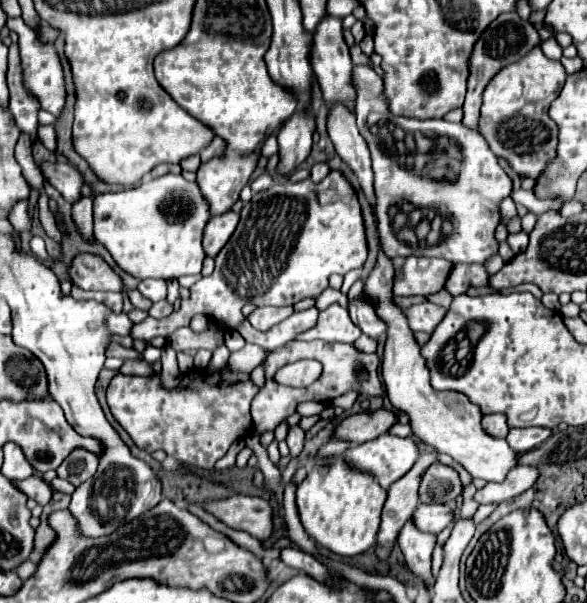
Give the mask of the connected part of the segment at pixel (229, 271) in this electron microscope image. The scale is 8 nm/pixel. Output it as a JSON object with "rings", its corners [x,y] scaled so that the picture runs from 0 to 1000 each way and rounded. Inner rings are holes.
{"rings":[[[566,280],[545,303],[532,303],[528,297],[521,297],[511,303],[487,300],[484,307],[463,307],[453,317],[433,320],[429,330],[416,337],[409,353],[409,370],[399,390],[392,393],[392,403],[385,403],[385,410],[378,410],[378,416],[368,423],[365,453],[358,459],[344,459],[337,469],[324,476],[324,486],[327,486],[324,496],[310,496],[307,509],[290,526],[279,526],[259,536],[256,529],[252,536],[232,536],[221,556],[225,562],[242,562],[249,569],[269,556],[286,559],[300,546],[317,542],[334,519],[344,519],[351,526],[385,536],[392,546],[402,546],[416,532],[416,522],[409,512],[422,499],[446,509],[446,506],[501,506],[518,493],[542,493],[559,476],[559,459],[566,453],[589,456],[593,449],[617,443],[624,436],[624,426],[627,426],[627,403],[624,403],[624,376],[617,363],[610,320],[583,290],[583,284]],[[504,373],[508,373],[508,386],[504,393],[491,400],[494,386],[484,380],[494,380]]]}

